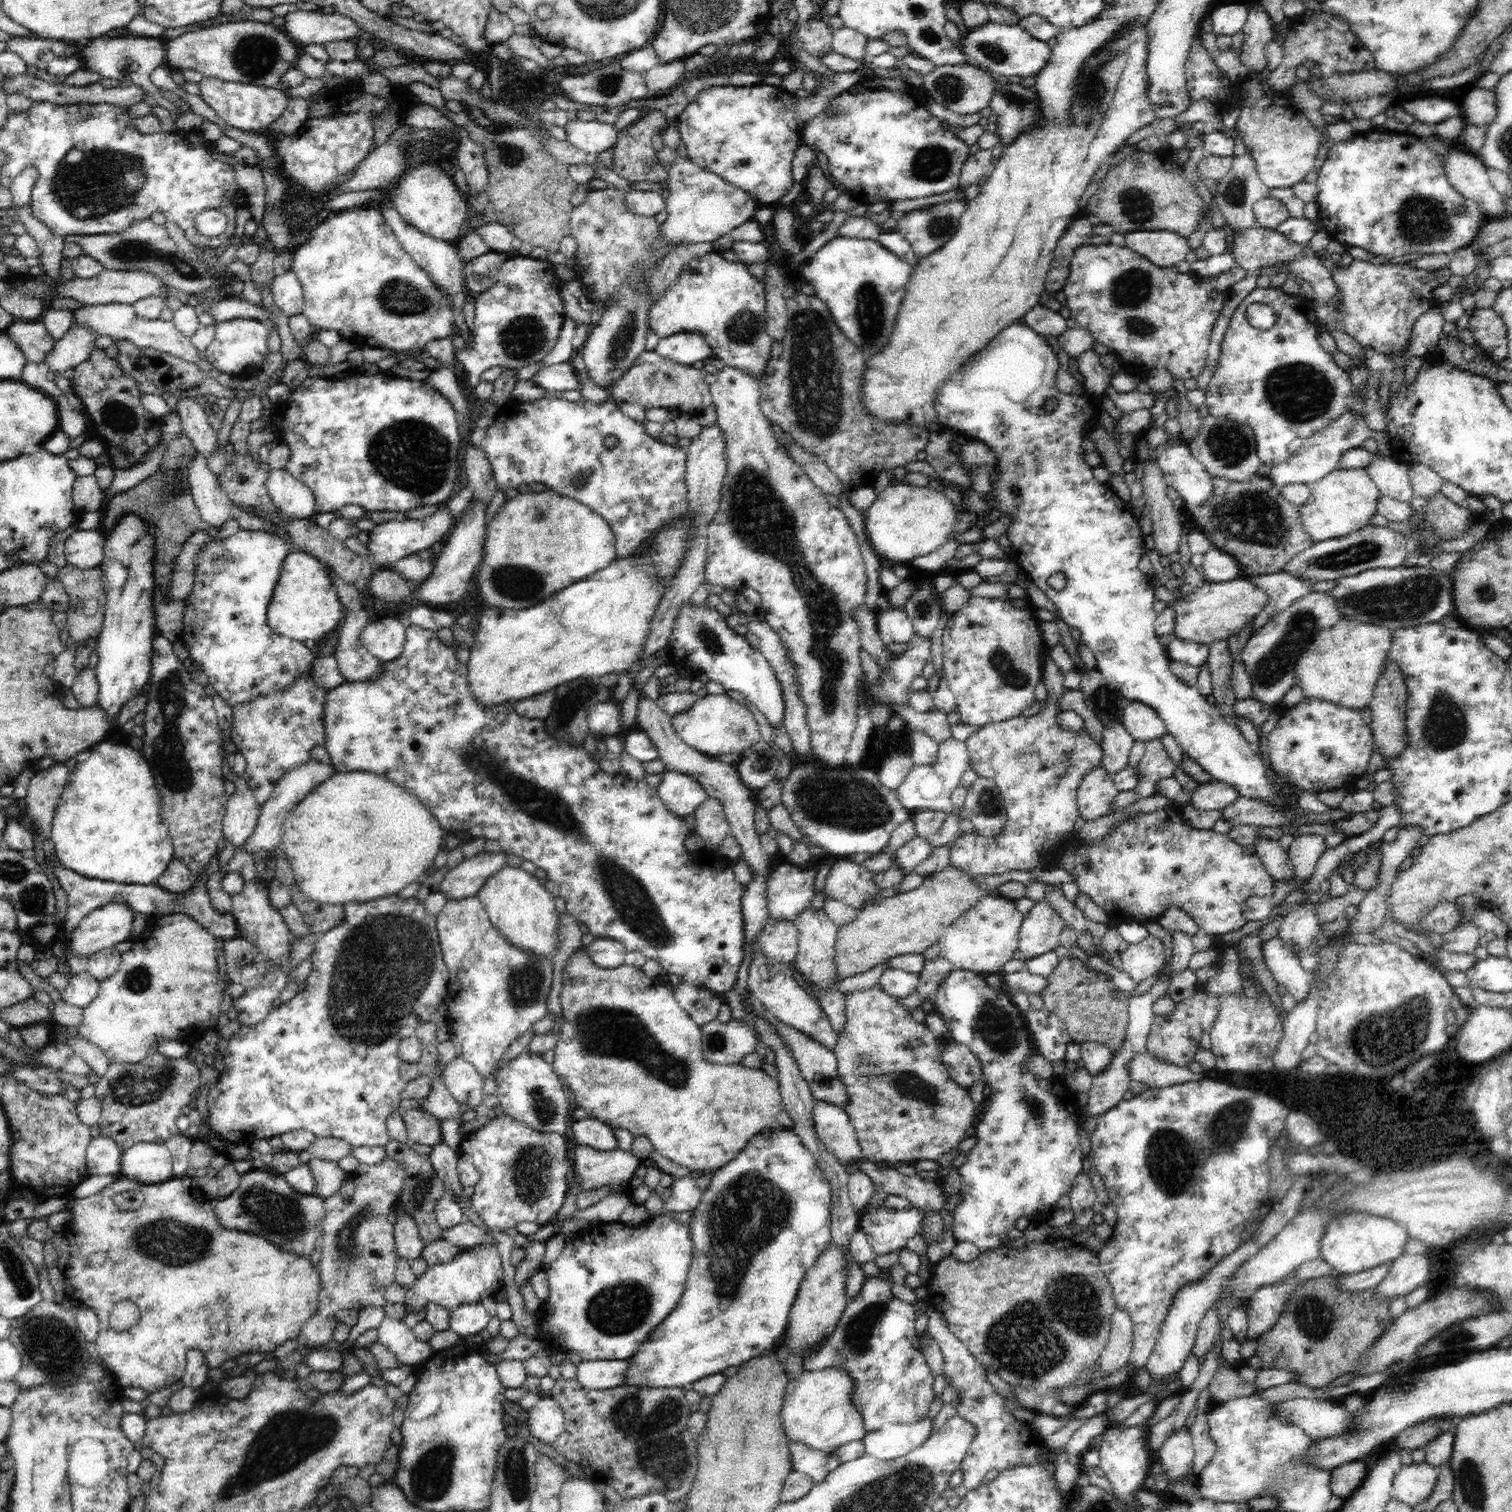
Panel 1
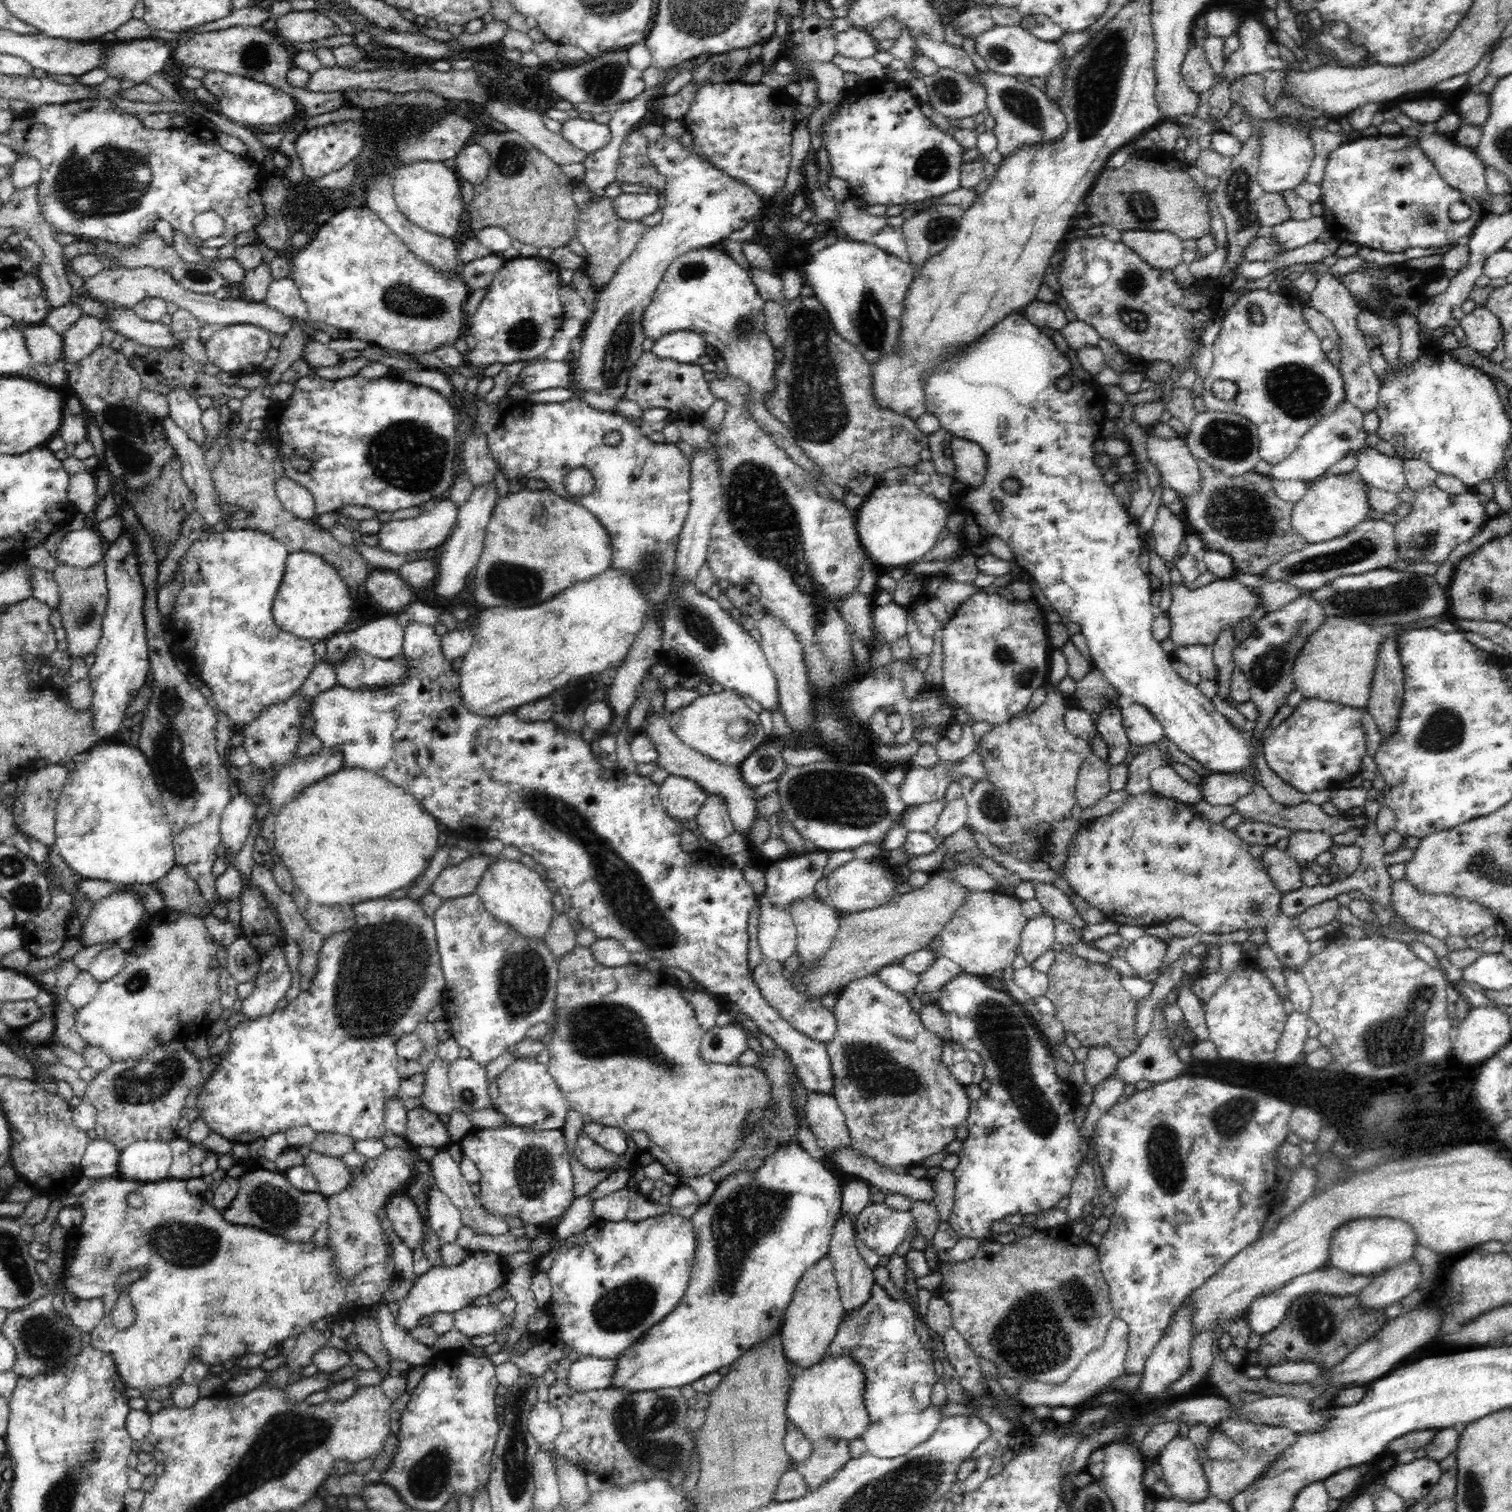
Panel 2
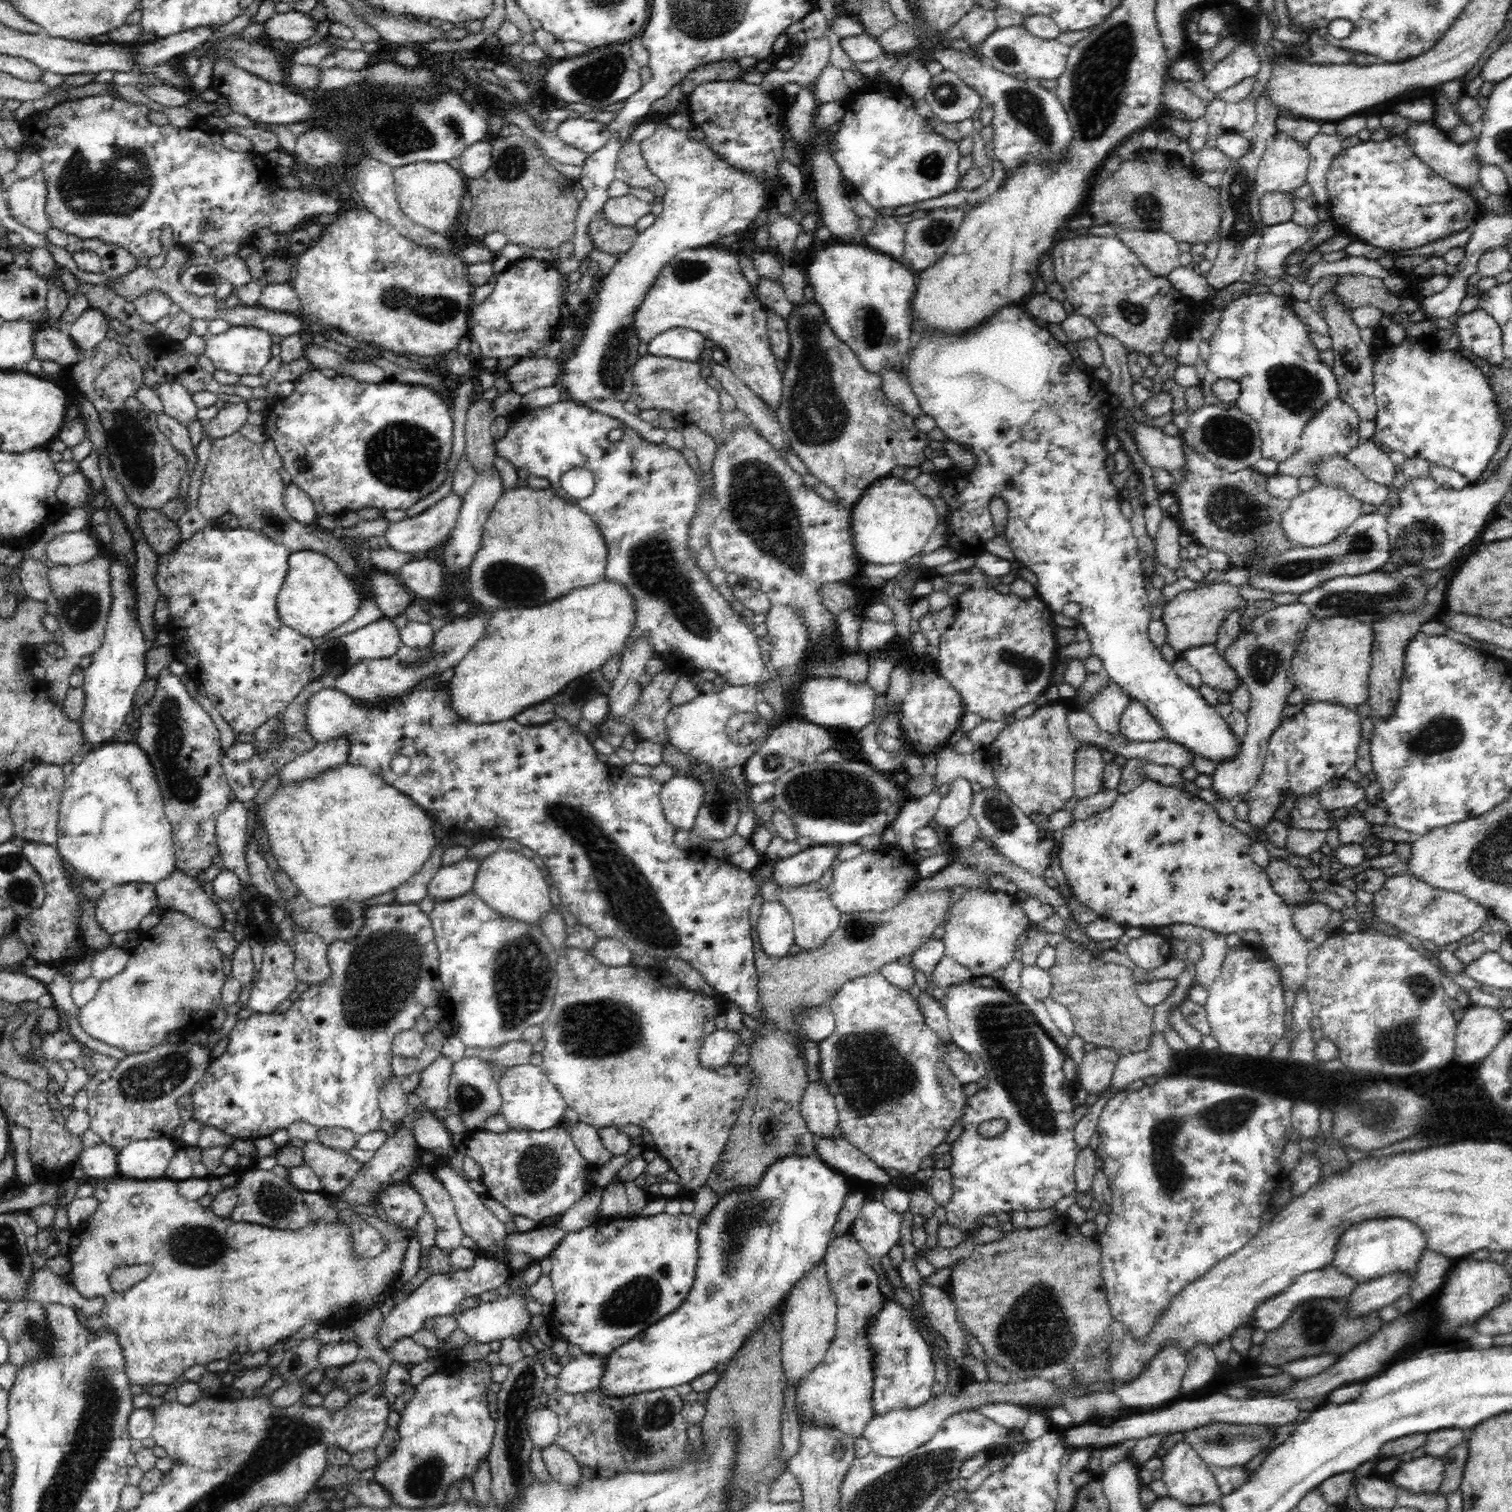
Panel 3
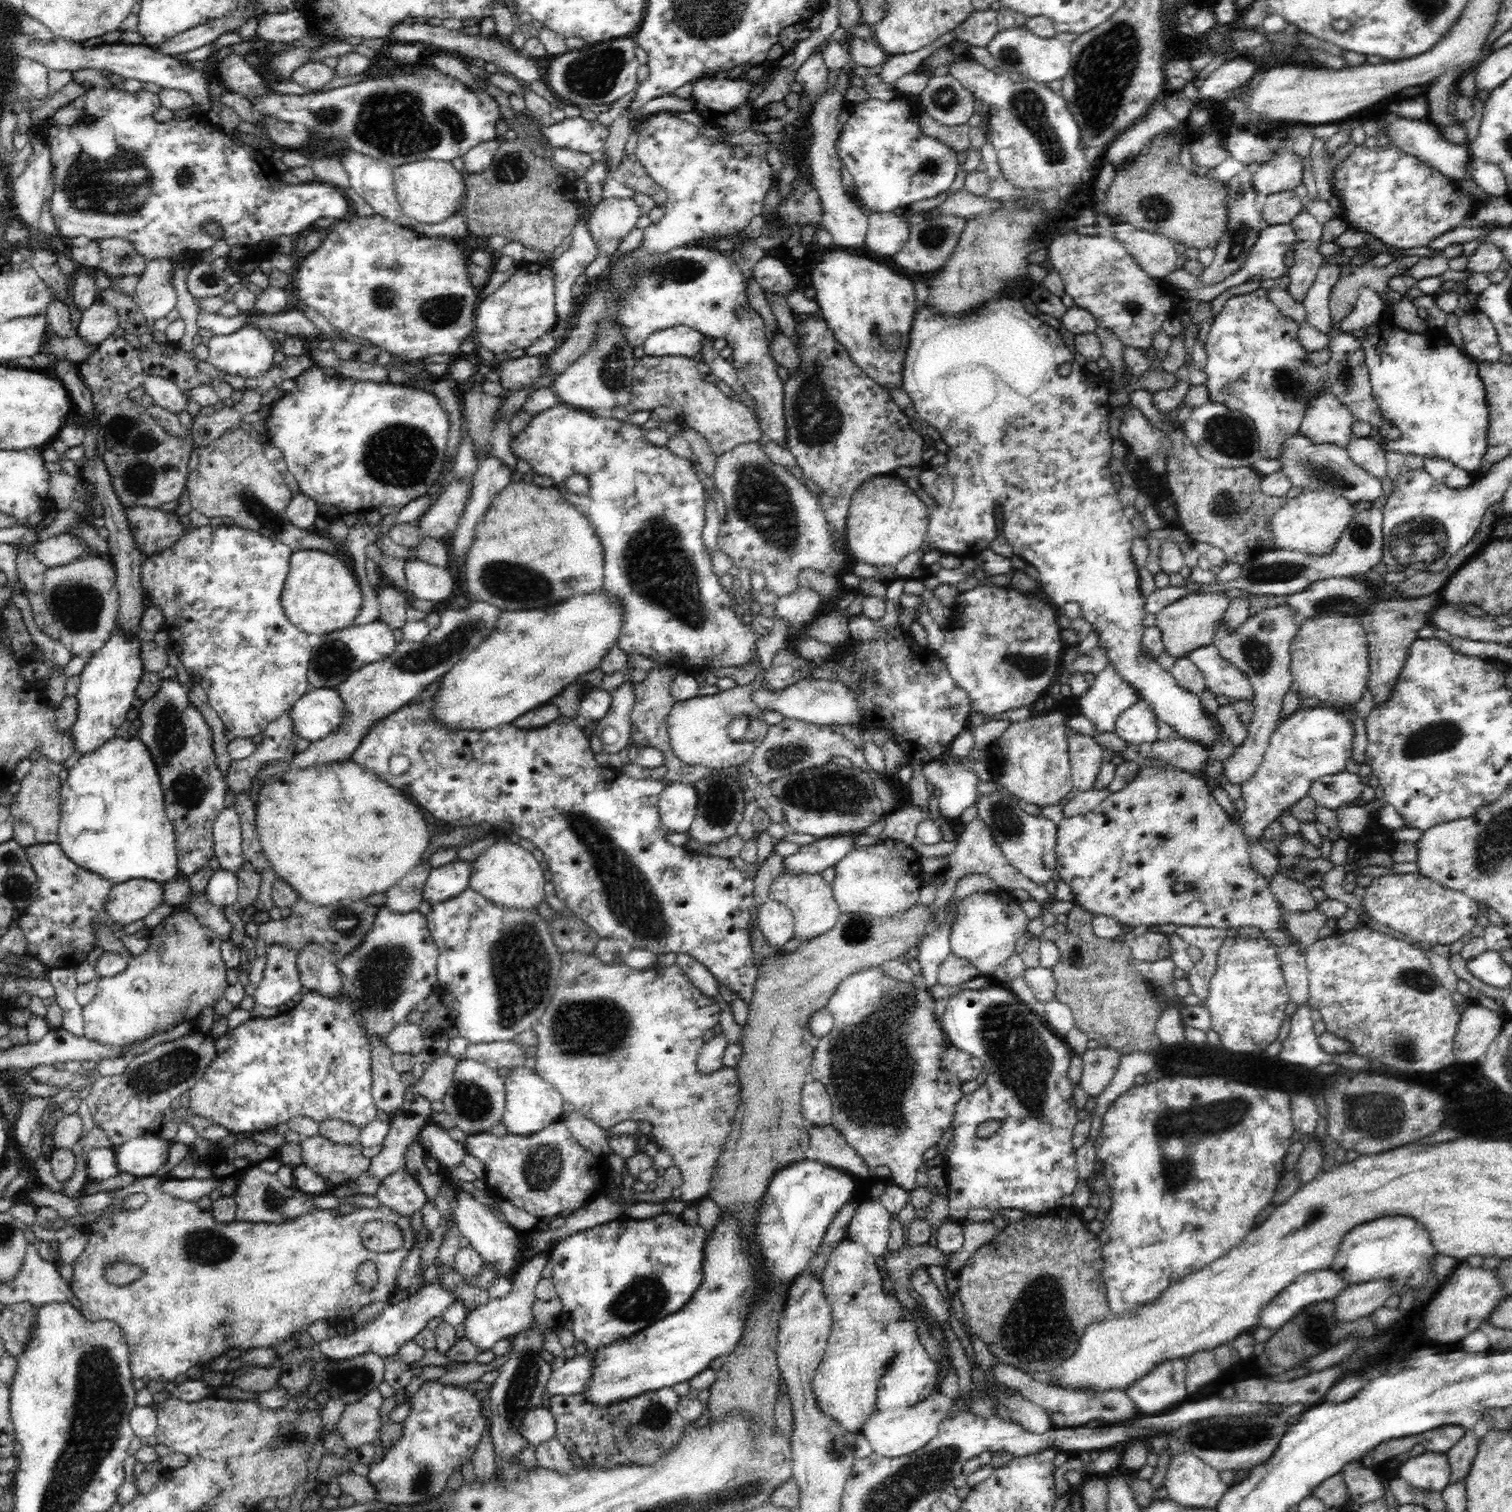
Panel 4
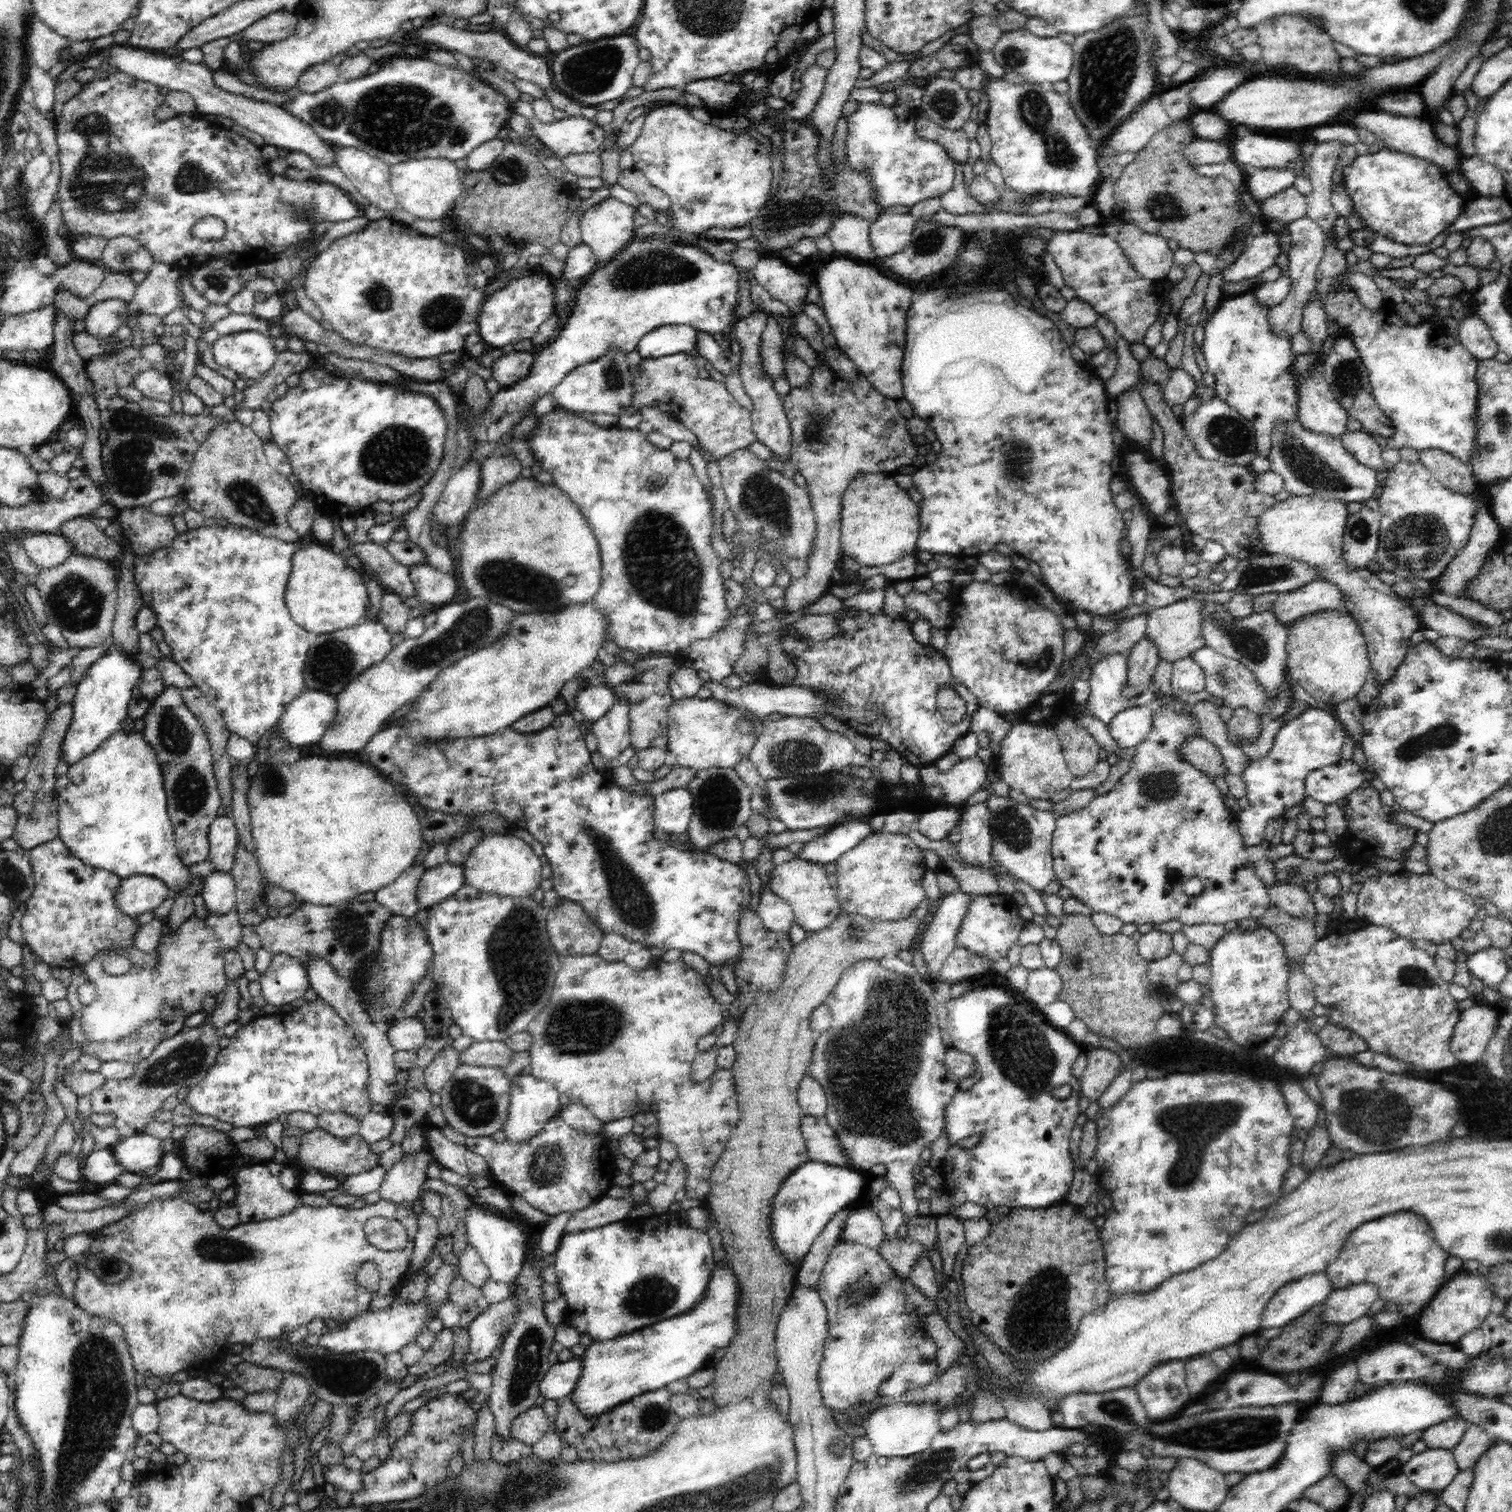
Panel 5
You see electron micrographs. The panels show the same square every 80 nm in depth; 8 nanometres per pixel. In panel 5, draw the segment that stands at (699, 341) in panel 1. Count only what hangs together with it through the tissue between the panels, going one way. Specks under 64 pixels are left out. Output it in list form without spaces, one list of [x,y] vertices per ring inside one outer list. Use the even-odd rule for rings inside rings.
[[[684,324],[656,328],[648,332],[636,350],[642,358],[670,356],[678,352],[692,352],[697,348],[697,331]]]

